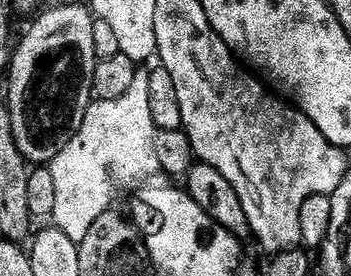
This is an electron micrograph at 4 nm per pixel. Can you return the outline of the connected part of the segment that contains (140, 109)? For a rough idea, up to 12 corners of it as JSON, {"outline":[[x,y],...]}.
{"outline":[[149,71],[91,101],[49,163],[76,244],[124,190],[157,186]]}

